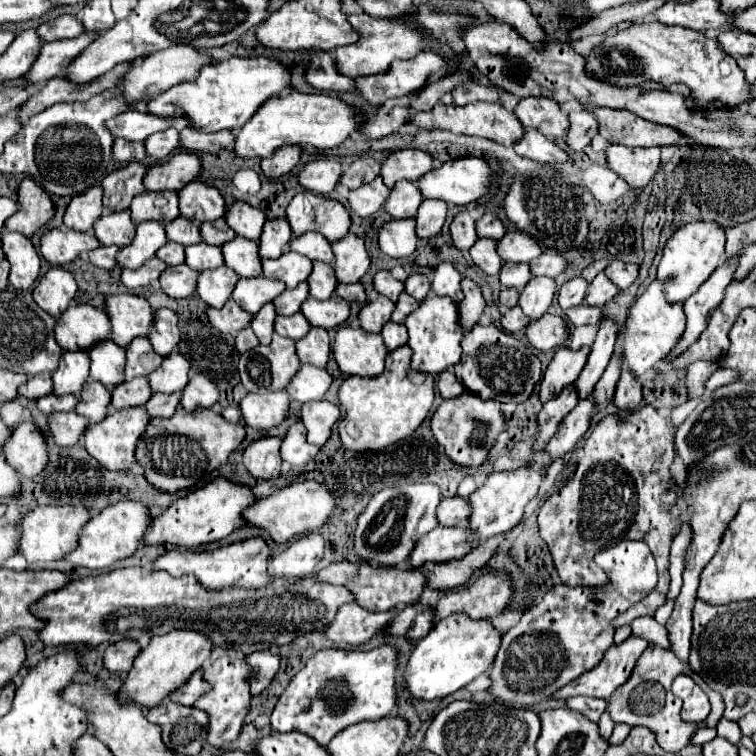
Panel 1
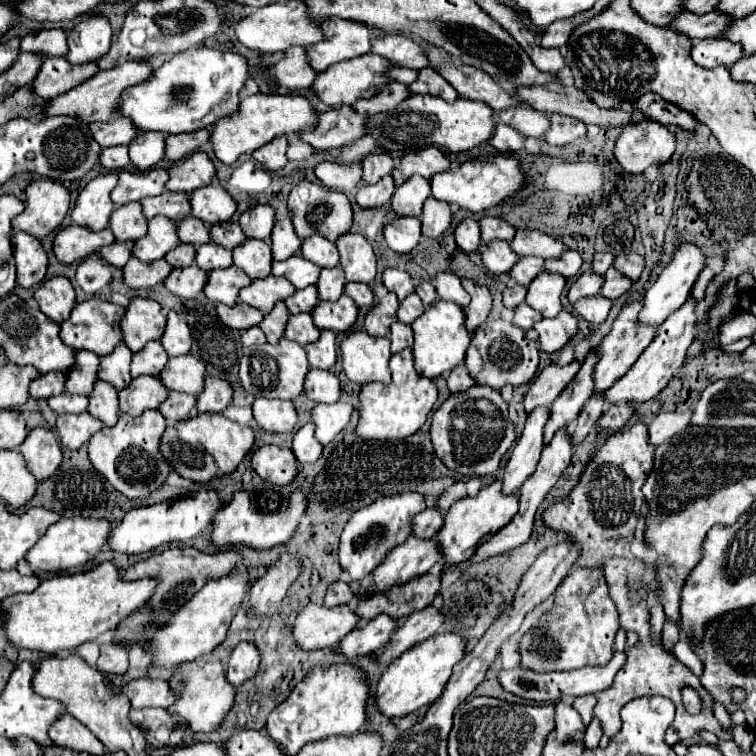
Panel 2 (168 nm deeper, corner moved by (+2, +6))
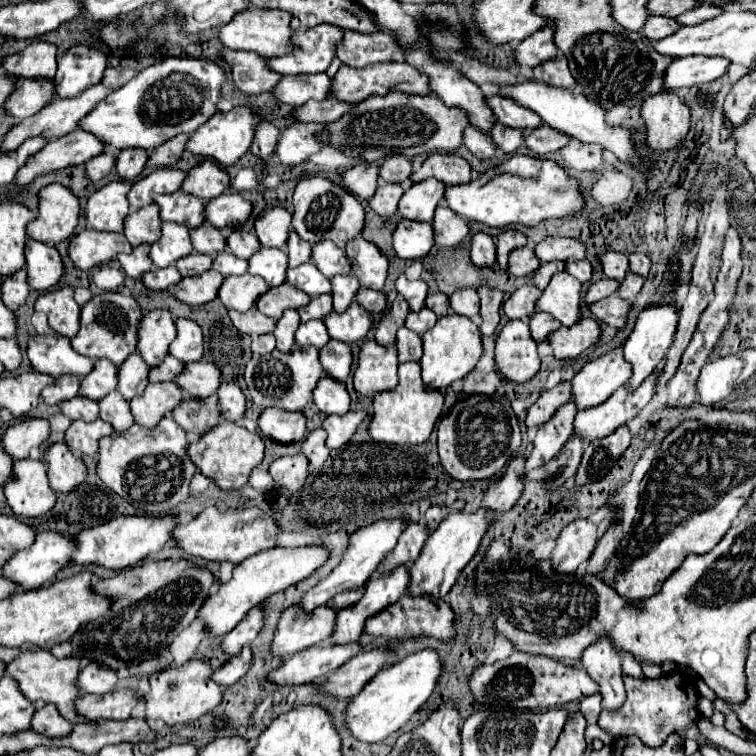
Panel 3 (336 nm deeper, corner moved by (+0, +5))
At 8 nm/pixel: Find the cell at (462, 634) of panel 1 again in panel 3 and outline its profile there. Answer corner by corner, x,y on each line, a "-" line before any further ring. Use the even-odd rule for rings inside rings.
433,648
413,652
407,658
391,664
389,668
381,670
373,680
369,680
355,698
351,698
347,706
347,728
355,738
369,744
385,740
389,734
403,728
409,718
429,700
441,674
443,660

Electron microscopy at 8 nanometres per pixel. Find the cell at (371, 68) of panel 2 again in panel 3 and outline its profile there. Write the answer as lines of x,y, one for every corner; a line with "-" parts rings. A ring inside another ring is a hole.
325,72
283,76
275,94
281,102
291,106
303,106
309,100
325,100
331,98
331,78

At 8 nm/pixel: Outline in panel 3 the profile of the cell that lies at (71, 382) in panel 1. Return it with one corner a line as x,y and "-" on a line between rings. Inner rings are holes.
95,360
93,370
81,378
81,394
89,400
101,400
117,388
117,366
109,360

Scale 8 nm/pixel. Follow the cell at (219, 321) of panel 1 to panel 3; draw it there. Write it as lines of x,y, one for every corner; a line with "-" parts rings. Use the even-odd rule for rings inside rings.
251,308
247,312
235,312
229,310
229,318
233,322
233,326
249,336
261,336
261,334
269,334
275,328
275,320
269,316
263,316
257,308

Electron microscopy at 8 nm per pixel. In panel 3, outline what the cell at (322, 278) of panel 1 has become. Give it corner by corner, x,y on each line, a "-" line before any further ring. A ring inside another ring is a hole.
333,276
331,286
333,286
331,292
333,308
335,312
343,312
351,304
355,292
359,290
359,280
355,280
355,276

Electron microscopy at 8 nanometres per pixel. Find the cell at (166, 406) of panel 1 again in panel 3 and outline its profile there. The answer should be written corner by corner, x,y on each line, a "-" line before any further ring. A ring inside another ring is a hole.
209,396
207,400
185,398
179,408
175,408
173,420
187,432
189,440
197,440
203,432
213,428
219,422
217,396

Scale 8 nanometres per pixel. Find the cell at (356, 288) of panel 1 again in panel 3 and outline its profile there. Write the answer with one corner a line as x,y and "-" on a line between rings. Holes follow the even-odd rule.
359,288
355,300
357,300
367,312
371,312
371,314
379,314
379,312
383,312
385,306
387,306
385,294
379,292
379,290
371,290
371,288

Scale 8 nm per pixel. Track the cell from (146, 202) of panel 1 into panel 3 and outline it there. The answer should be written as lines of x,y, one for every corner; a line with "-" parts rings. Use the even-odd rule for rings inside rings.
185,192
159,194
155,202
161,208
161,220
171,220
177,224
185,224
187,228
197,228
203,224
203,206
205,202
197,196
187,198

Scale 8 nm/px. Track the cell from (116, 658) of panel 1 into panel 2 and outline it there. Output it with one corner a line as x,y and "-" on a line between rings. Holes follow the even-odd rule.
107,643
101,647
101,657
97,659
97,671
103,675
121,675
127,671
127,647
119,643

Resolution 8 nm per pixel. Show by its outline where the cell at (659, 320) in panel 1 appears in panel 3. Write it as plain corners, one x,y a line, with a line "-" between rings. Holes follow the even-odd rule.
623,346
585,362
571,380
577,408
591,408
607,400
619,386
631,378
631,364
623,360

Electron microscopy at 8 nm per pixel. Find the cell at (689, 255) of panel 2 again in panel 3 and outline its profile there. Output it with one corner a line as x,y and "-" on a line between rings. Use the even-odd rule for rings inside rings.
677,302
671,304
653,304
645,310
641,310
641,314
637,316
635,328
631,330
627,342
625,342
625,350
623,356
627,362
633,364
633,376
629,378
629,390
635,390
653,370
655,366
659,366
659,362
665,358
667,348
671,346
671,340
675,336
675,328
679,324
679,312
677,312

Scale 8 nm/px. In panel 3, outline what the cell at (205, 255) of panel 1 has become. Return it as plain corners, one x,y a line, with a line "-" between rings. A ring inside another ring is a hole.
219,252
213,260
213,270
221,272
223,276
241,276
247,272
247,260
235,258
231,252

